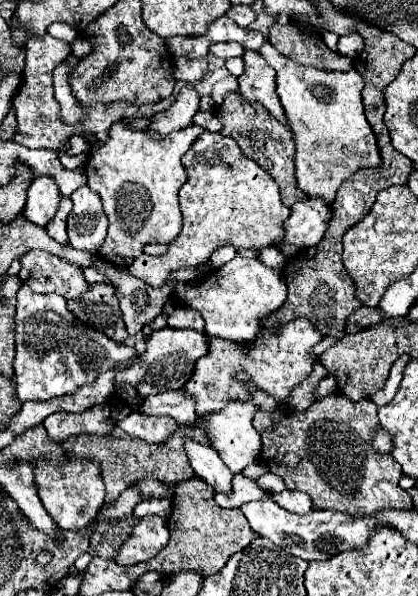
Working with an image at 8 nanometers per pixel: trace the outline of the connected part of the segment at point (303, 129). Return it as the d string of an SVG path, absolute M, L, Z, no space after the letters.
M269 41L259 53L277 71L277 93L297 145L297 185L309 197L321 197L325 203L333 203L339 185L347 177L351 177L359 167L381 163L373 129L363 113L363 77L355 69L323 71L317 67L303 67L277 53Z

